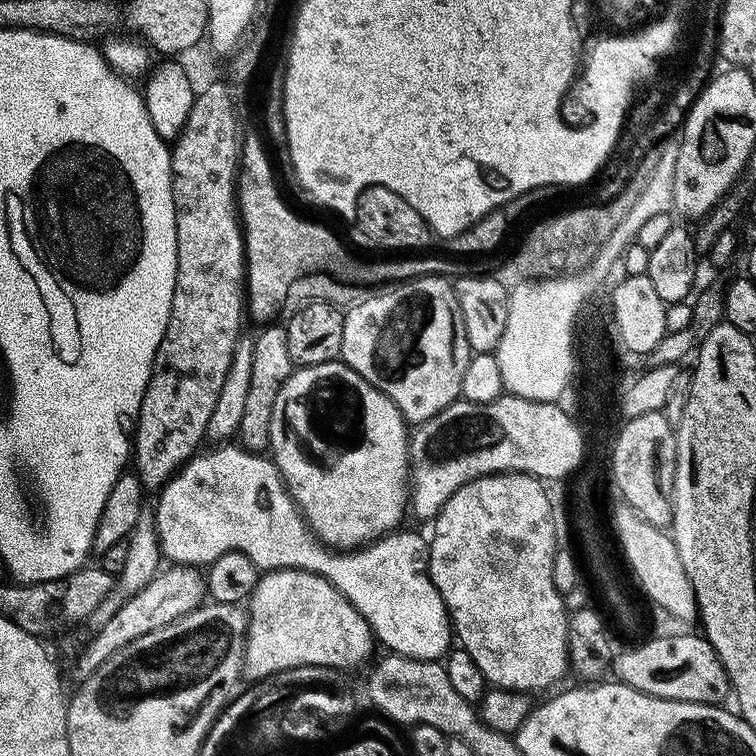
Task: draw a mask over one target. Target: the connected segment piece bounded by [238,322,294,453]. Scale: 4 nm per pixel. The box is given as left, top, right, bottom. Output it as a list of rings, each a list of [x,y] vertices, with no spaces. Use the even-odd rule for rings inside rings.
[[[272,322],[261,328],[264,329],[257,336],[254,336],[254,367],[250,374],[250,390],[246,397],[246,410],[242,414],[242,426],[238,433],[239,443],[243,447],[247,448],[249,452],[259,453],[263,453],[268,448],[268,443],[270,442],[270,418],[274,418],[274,402],[278,402],[278,390],[282,390],[282,386],[294,371],[290,350],[286,344],[287,327],[283,323]]]

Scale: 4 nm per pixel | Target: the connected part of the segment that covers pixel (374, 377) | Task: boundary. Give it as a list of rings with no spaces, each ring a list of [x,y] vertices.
[[[421,276],[377,292],[344,312],[340,356],[366,382],[389,396],[409,425],[425,424],[461,399],[462,377],[474,354],[466,342],[453,281]]]

